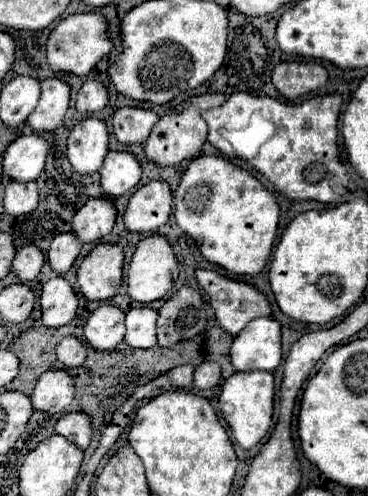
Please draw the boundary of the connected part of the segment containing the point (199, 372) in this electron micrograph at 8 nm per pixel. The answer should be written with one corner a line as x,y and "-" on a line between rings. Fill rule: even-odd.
205,360
205,362
201,362
201,364
195,368
195,388
197,388
197,390
209,390
209,388
217,386
219,376
221,376
219,364

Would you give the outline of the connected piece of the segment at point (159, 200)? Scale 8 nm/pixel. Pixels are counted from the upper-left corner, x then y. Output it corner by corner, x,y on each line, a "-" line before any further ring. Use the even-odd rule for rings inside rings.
151,180
129,200
125,226
131,232
157,232
167,224
173,208
173,194
165,180

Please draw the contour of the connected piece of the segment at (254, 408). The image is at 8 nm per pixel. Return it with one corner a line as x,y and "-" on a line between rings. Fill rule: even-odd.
235,372
225,380
219,396
219,410
227,420
233,438
241,448
251,450
257,446
271,426
273,416
273,400
275,400
275,380
273,372

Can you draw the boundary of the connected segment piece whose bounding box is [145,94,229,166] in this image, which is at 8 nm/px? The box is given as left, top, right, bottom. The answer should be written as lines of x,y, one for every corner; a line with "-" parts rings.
203,94
203,96
195,96
187,106
183,106
181,112
173,112
173,114
165,114
159,118
159,122
153,126
153,132
149,134
149,140
145,142
145,156
147,160
153,160
157,164
163,166
171,166
171,164
179,164
181,160
191,160
195,156
199,156
201,146
207,140
207,124
201,118
203,110
215,108
219,104
223,104
229,96
227,94

